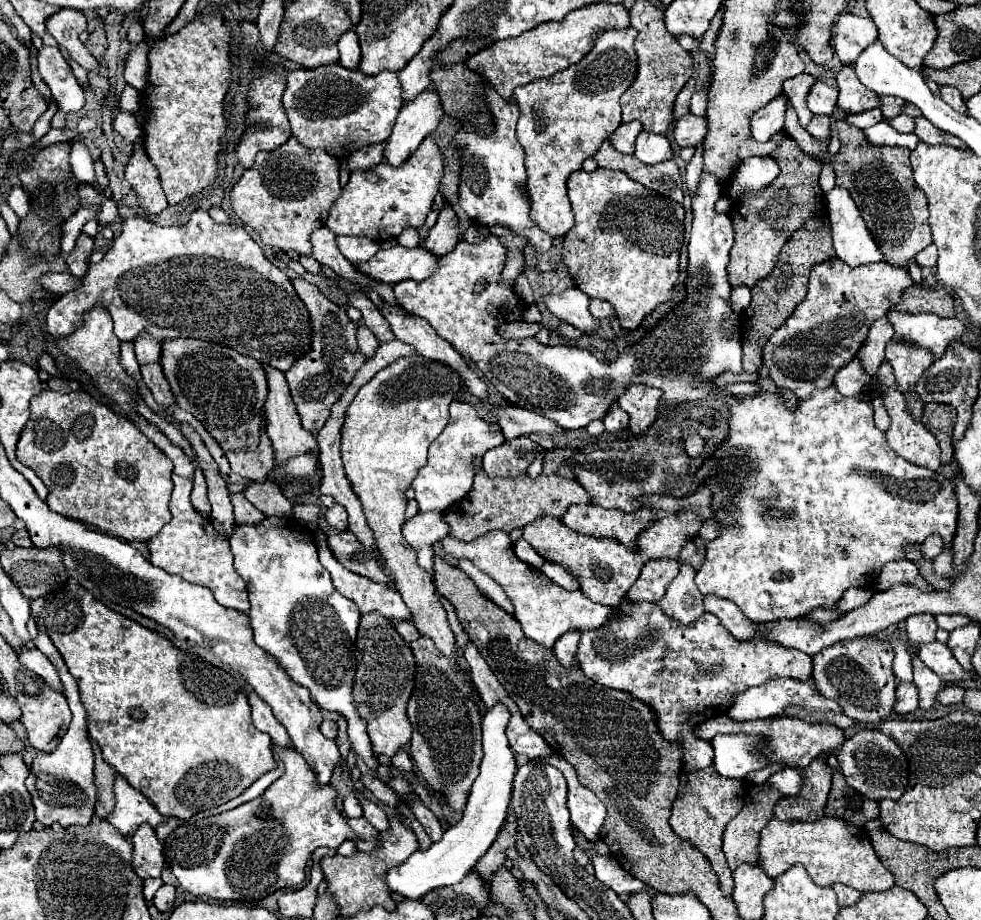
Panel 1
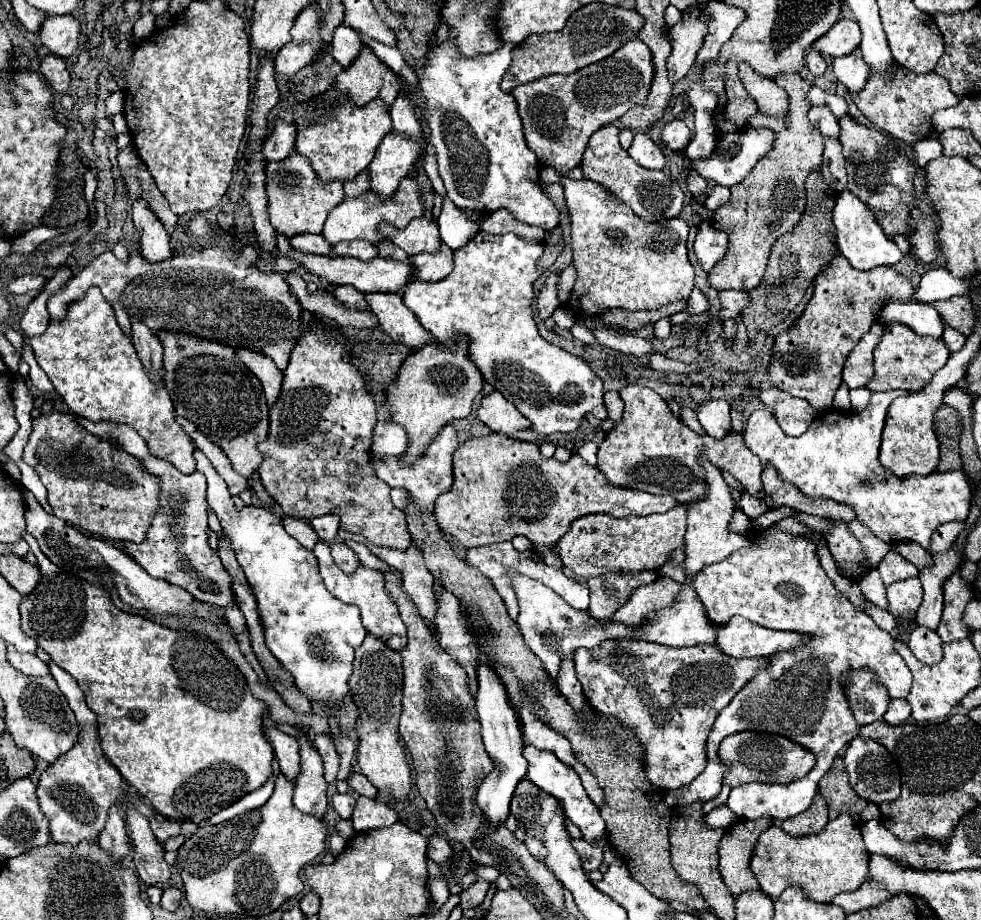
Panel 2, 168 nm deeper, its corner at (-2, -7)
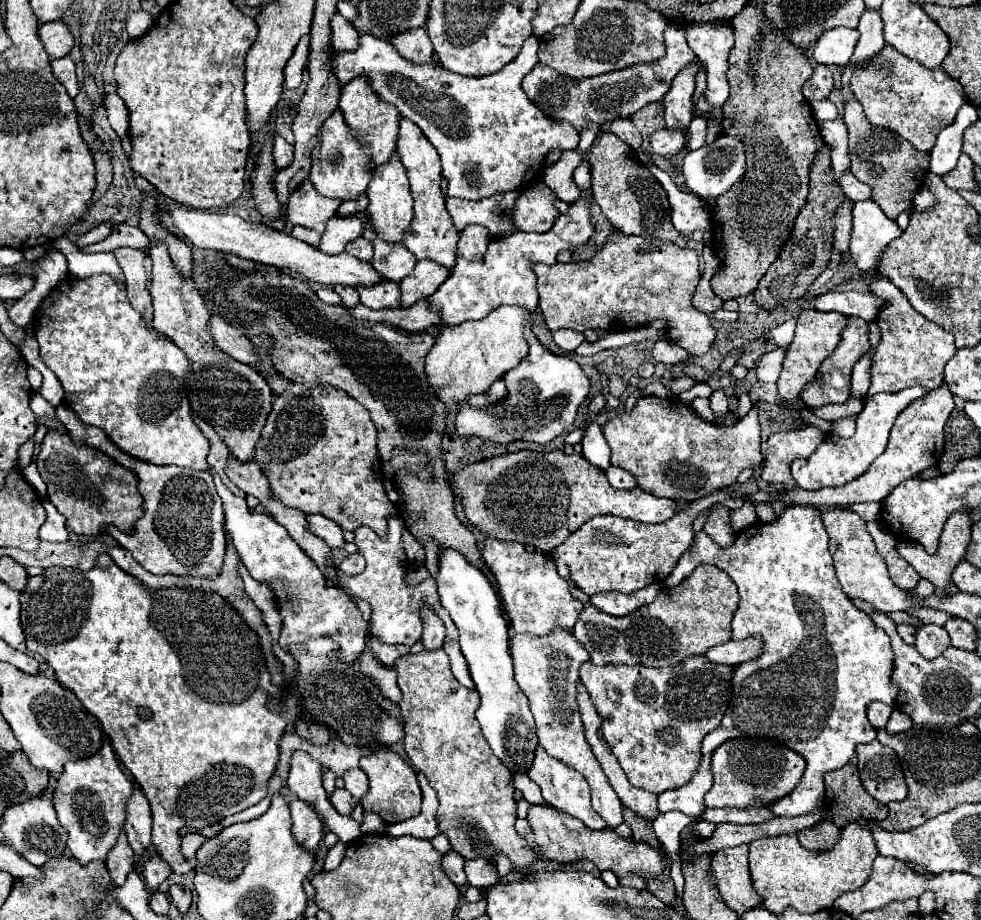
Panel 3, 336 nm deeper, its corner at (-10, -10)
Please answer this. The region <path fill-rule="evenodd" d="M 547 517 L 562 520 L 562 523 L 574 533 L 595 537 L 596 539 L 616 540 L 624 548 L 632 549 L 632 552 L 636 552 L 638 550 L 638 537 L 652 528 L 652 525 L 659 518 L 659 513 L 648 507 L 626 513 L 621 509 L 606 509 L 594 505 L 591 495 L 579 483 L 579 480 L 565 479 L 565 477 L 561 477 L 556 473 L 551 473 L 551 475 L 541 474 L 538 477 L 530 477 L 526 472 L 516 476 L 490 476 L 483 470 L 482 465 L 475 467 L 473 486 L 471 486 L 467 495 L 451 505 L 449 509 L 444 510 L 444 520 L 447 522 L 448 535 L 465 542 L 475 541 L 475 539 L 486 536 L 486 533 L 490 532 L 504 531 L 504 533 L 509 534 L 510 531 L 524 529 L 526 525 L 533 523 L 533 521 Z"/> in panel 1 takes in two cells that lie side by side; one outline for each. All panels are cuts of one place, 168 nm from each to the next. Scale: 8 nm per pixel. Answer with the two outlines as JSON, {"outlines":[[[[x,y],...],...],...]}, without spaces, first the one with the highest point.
{"outlines":[[[[482,465],[475,467],[473,486],[459,501],[444,510],[448,535],[460,541],[475,541],[486,533],[524,529],[533,521],[551,517],[562,520],[567,508],[576,504],[593,504],[591,495],[577,479],[565,479],[556,473],[530,477],[526,472],[516,476],[490,476]]],[[[576,504],[567,508],[567,512],[562,517],[562,523],[574,533],[595,537],[596,539],[616,540],[624,548],[632,549],[632,552],[636,552],[638,550],[638,537],[652,528],[652,525],[657,522],[658,518],[659,513],[648,507],[626,513],[621,509],[606,509],[594,504]]]]}

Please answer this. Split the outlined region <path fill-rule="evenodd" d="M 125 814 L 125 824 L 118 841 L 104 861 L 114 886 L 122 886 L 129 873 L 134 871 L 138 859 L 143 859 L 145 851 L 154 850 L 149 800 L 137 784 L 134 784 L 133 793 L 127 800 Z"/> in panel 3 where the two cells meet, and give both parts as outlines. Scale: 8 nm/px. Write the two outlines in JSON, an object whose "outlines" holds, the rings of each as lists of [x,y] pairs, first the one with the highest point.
{"outlines":[[[[134,784],[133,793],[125,805],[125,824],[122,832],[136,853],[137,859],[143,859],[145,851],[153,851],[152,843],[152,814],[149,800],[139,785]]],[[[121,832],[117,843],[109,851],[107,860],[104,861],[114,886],[122,886],[125,883],[129,873],[134,871],[137,861],[136,853],[131,849],[125,832]]]]}

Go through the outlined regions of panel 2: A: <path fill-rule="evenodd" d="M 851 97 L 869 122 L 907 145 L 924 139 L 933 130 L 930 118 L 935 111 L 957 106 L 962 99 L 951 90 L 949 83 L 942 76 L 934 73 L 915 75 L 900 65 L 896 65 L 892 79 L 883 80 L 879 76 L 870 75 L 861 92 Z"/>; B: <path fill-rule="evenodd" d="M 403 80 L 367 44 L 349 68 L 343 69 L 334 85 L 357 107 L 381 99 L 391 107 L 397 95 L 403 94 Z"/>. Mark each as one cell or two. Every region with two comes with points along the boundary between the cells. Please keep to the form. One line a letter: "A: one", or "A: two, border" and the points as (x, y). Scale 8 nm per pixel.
A: one
B: one

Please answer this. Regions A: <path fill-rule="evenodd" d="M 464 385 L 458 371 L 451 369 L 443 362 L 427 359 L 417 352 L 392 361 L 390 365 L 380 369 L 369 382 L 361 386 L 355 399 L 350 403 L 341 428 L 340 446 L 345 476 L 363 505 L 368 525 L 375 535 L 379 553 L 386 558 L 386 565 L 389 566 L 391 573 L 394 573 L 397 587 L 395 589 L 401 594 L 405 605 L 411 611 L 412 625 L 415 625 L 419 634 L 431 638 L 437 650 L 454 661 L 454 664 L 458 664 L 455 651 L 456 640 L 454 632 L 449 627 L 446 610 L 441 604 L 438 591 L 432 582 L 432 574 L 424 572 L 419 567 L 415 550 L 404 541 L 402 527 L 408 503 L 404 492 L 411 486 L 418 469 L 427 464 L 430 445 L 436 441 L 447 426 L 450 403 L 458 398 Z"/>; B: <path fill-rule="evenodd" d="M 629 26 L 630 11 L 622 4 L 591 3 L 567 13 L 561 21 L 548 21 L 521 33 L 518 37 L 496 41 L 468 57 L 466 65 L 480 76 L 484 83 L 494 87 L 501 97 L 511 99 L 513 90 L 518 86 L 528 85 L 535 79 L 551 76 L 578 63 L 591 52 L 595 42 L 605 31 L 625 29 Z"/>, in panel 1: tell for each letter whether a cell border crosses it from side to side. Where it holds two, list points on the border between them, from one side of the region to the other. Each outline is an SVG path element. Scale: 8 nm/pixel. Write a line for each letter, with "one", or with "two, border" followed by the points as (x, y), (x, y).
A: one
B: one

